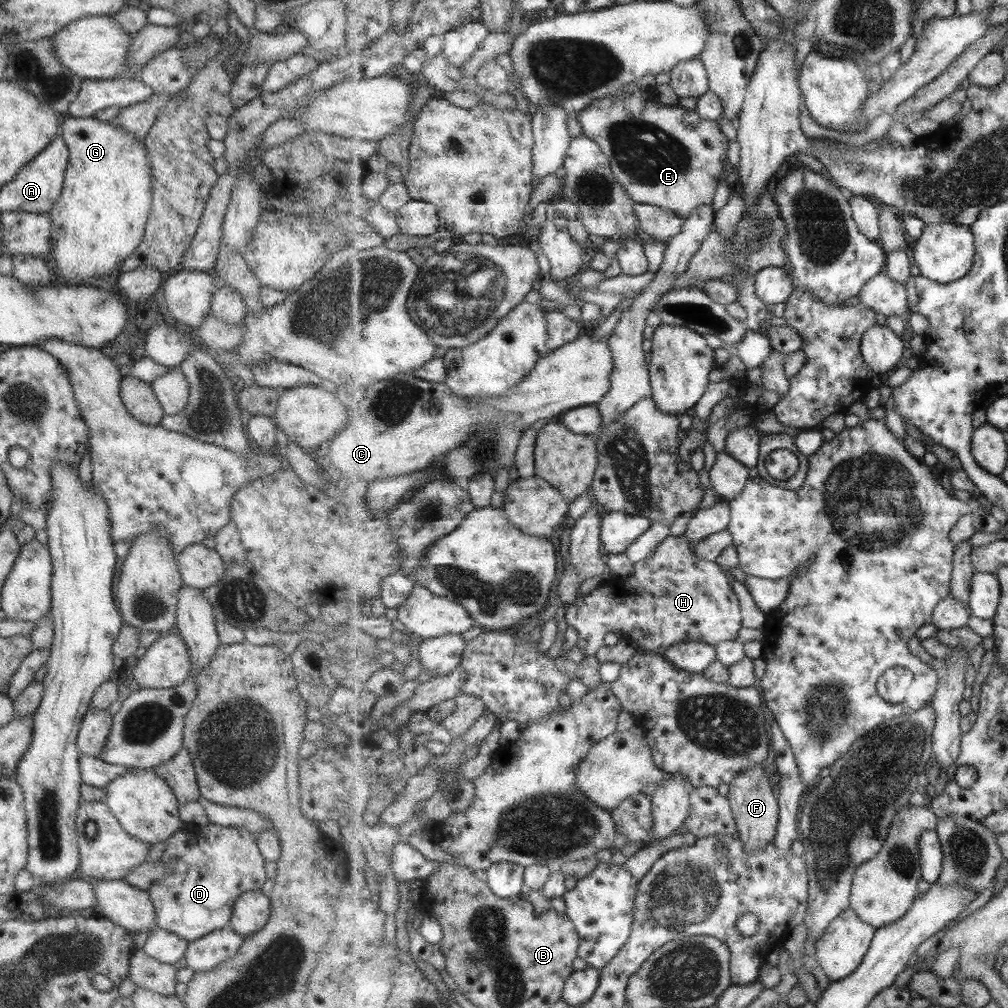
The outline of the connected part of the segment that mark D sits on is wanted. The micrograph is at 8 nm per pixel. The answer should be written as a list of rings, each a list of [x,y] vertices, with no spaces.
[[[213,823],[199,827],[199,832],[195,834],[189,834],[183,825],[166,838],[163,855],[157,861],[167,866],[169,873],[165,873],[146,890],[155,909],[155,928],[171,932],[191,942],[227,925],[235,899],[243,892],[261,890],[263,882],[267,879],[264,870],[265,860],[257,848],[255,839],[256,835],[247,828],[225,827]]]

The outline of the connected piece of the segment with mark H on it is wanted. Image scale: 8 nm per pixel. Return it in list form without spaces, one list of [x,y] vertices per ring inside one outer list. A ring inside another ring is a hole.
[[[684,535],[669,536],[652,556],[635,563],[634,572],[626,580],[611,576],[588,595],[579,597],[573,605],[566,607],[563,626],[572,626],[577,631],[577,648],[585,656],[595,657],[599,648],[606,648],[605,637],[610,632],[625,632],[635,649],[639,647],[663,655],[682,642],[717,645],[725,640],[737,639],[742,626],[742,605],[731,587],[730,576],[725,575],[716,561],[700,560],[696,556],[695,546]]]

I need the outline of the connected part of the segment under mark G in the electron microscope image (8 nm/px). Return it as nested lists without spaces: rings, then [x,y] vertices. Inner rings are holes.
[[[65,112],[64,115],[66,118],[60,126],[59,134],[63,137],[63,143],[65,143],[65,147],[67,147],[68,150],[68,163],[64,173],[61,194],[48,212],[49,216],[51,216],[50,260],[52,260],[53,264],[57,267],[57,272],[59,272],[60,280],[63,283],[70,285],[96,283],[99,276],[105,276],[105,274],[113,272],[115,266],[119,266],[127,256],[131,256],[131,253],[136,250],[143,238],[145,223],[147,222],[149,211],[151,211],[151,164],[149,164],[149,158],[147,158],[147,150],[145,150],[145,146],[143,146],[143,139],[135,138],[133,134],[127,134],[125,128],[121,130],[114,122],[100,122],[96,120],[94,116],[71,117],[67,112]]]

